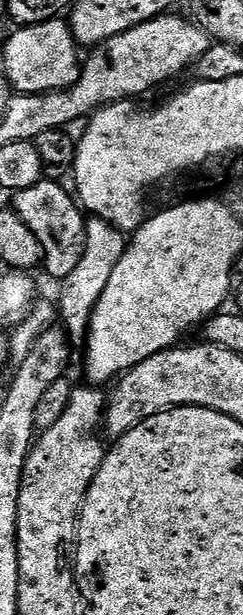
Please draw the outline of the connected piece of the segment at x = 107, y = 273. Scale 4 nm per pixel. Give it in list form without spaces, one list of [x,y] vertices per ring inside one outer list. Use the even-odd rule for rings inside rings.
[[[91,216],[85,225],[86,242],[83,256],[73,274],[62,281],[61,287],[61,316],[68,339],[74,345],[82,345],[90,332],[91,318],[95,313],[95,306],[105,292],[113,270],[124,256],[128,239],[119,228],[105,222],[100,216]]]

